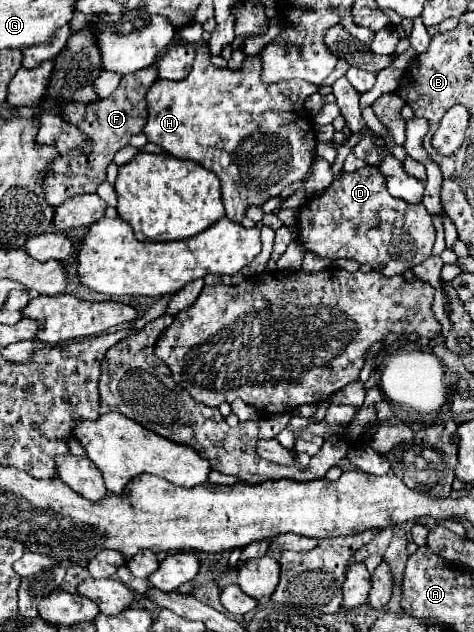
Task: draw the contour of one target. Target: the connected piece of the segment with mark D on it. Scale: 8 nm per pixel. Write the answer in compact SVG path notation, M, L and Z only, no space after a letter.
M364 166L350 174L338 174L334 176L334 182L324 190L322 196L308 200L304 208L300 210L300 238L308 240L306 250L328 258L352 258L360 264L370 264L372 270L384 274L384 276L396 276L404 274L404 270L414 268L416 264L424 262L432 254L436 230L432 224L432 216L426 212L422 204L406 204L404 200L392 198L386 190L386 178L384 174L374 166Z

